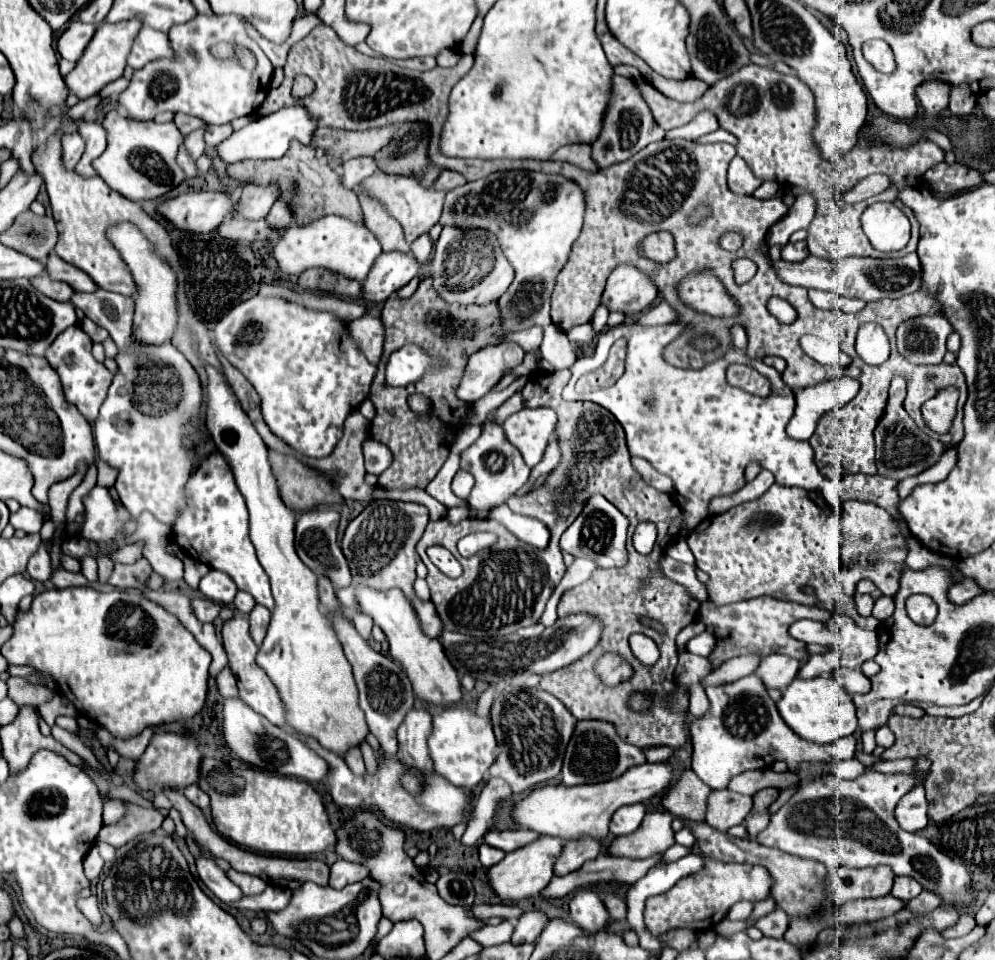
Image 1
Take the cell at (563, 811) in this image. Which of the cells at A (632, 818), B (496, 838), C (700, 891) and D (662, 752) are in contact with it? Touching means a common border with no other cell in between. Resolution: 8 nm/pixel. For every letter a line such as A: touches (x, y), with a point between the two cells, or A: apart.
A: touches (620, 807)
B: touches (531, 829)
C: apart
D: touches (655, 762)

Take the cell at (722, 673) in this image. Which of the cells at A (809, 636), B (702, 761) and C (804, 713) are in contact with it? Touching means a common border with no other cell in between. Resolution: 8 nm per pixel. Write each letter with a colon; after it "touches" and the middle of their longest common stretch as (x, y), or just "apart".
A: apart
B: touches (728, 683)
C: apart

